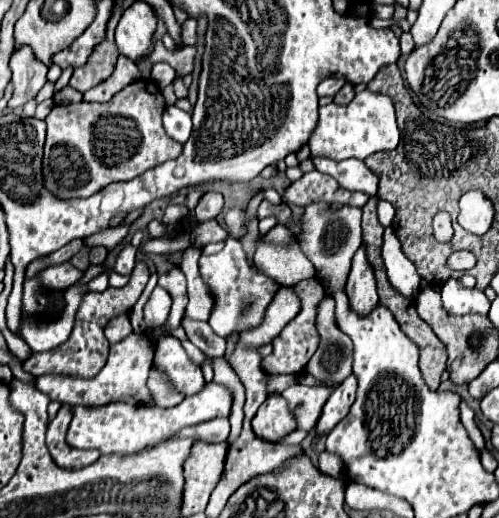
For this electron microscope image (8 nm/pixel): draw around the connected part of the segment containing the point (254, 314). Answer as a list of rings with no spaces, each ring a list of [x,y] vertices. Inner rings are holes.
[[[227,240],[225,248],[215,256],[201,256],[201,278],[213,290],[213,314],[209,316],[209,326],[223,338],[231,332],[241,332],[253,328],[261,322],[267,304],[277,292],[277,282],[267,278],[257,268],[249,268],[245,252],[237,240]],[[245,306],[251,306],[245,312]]]

